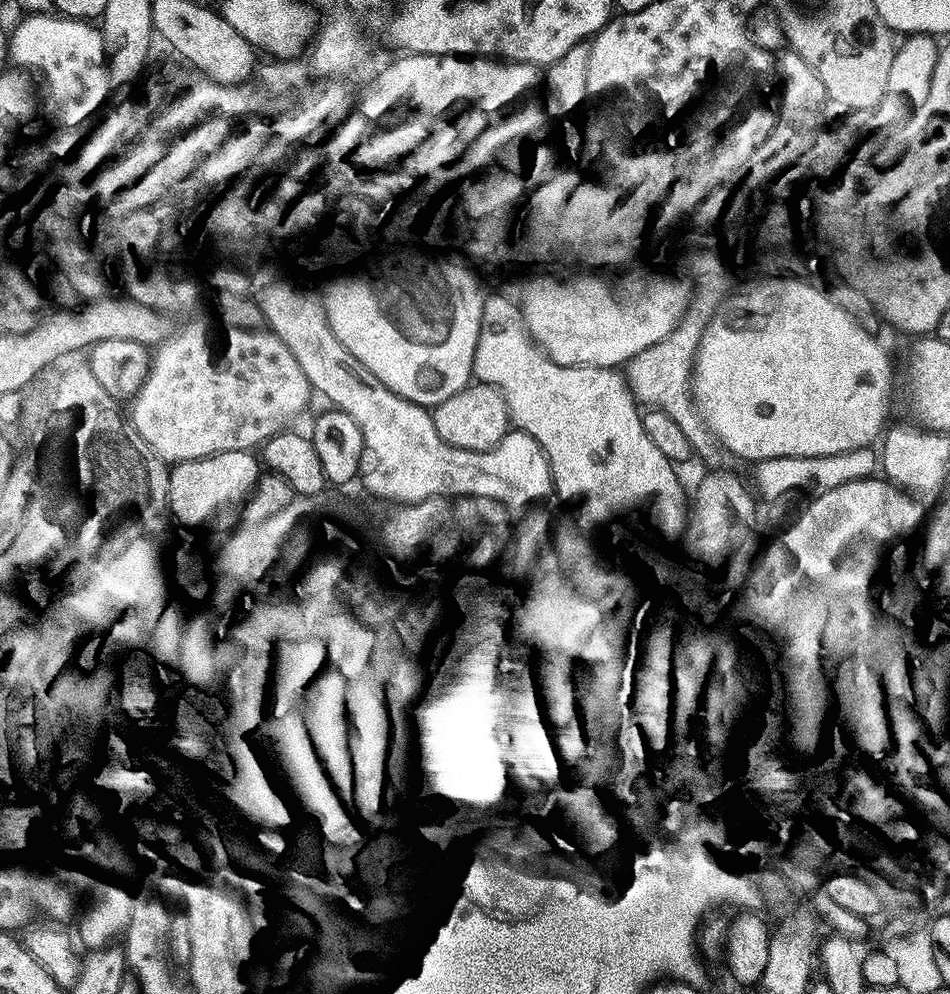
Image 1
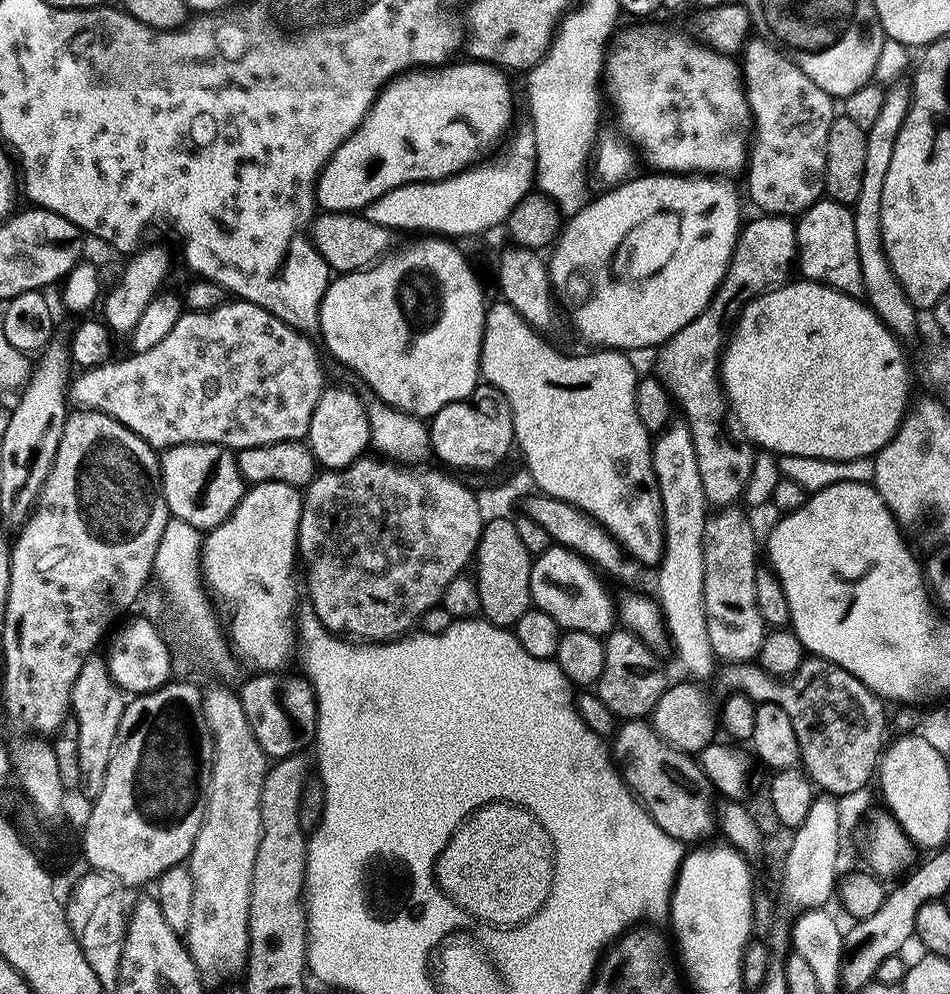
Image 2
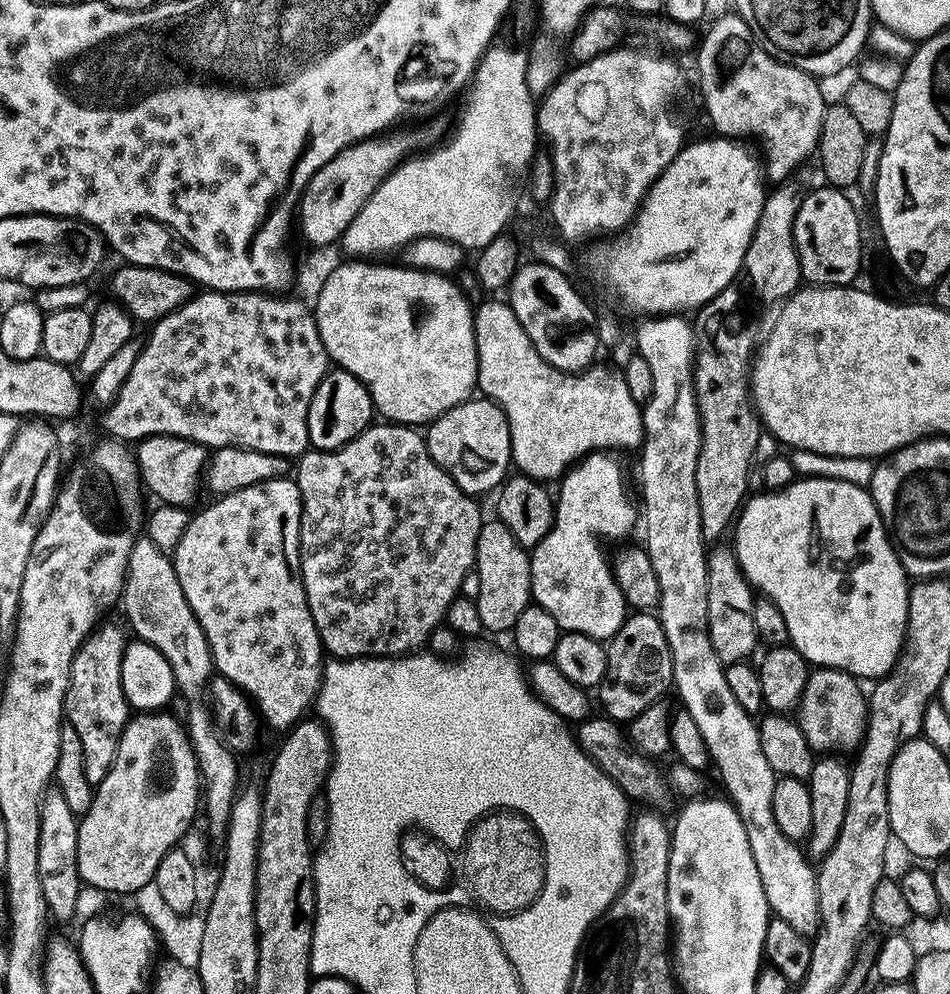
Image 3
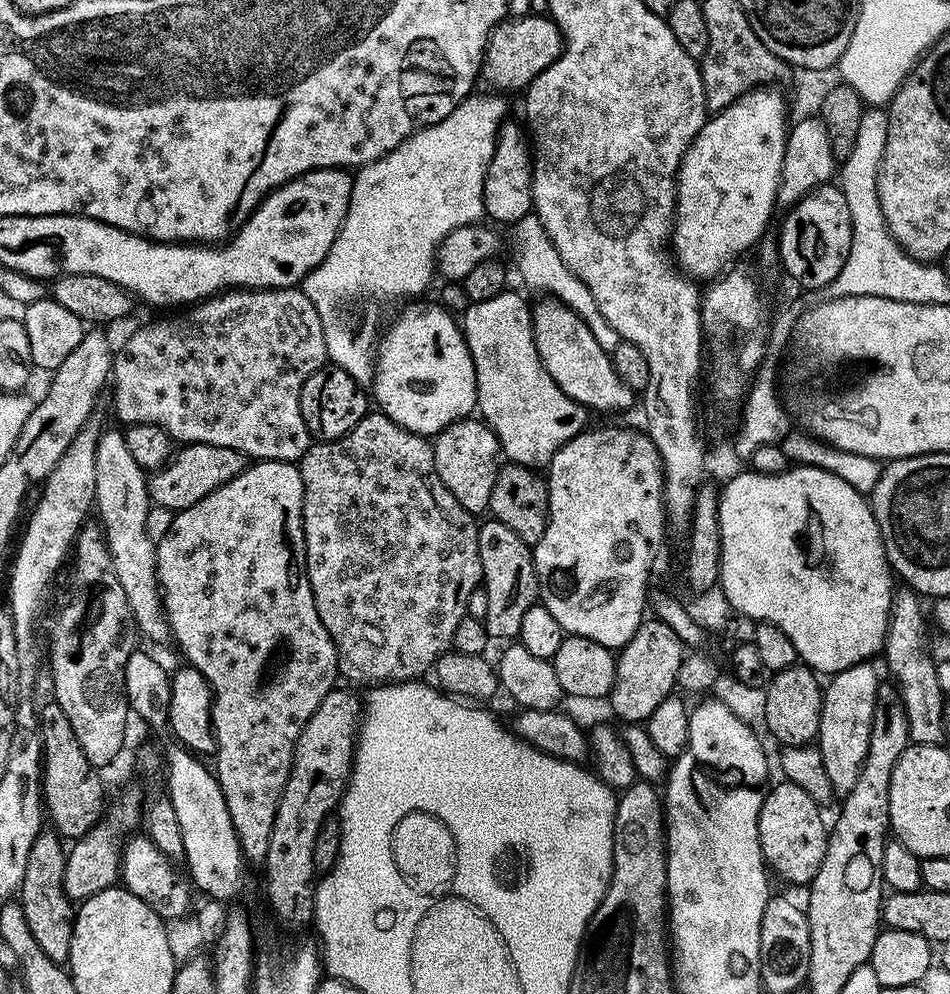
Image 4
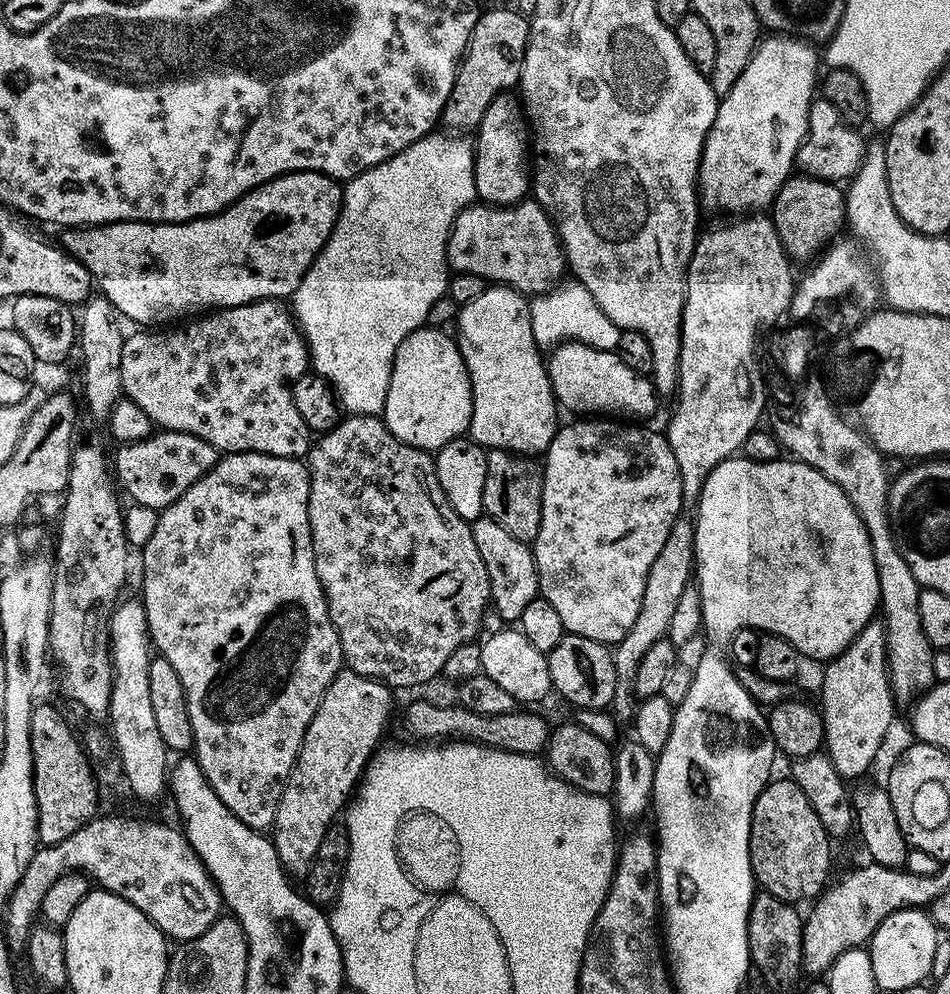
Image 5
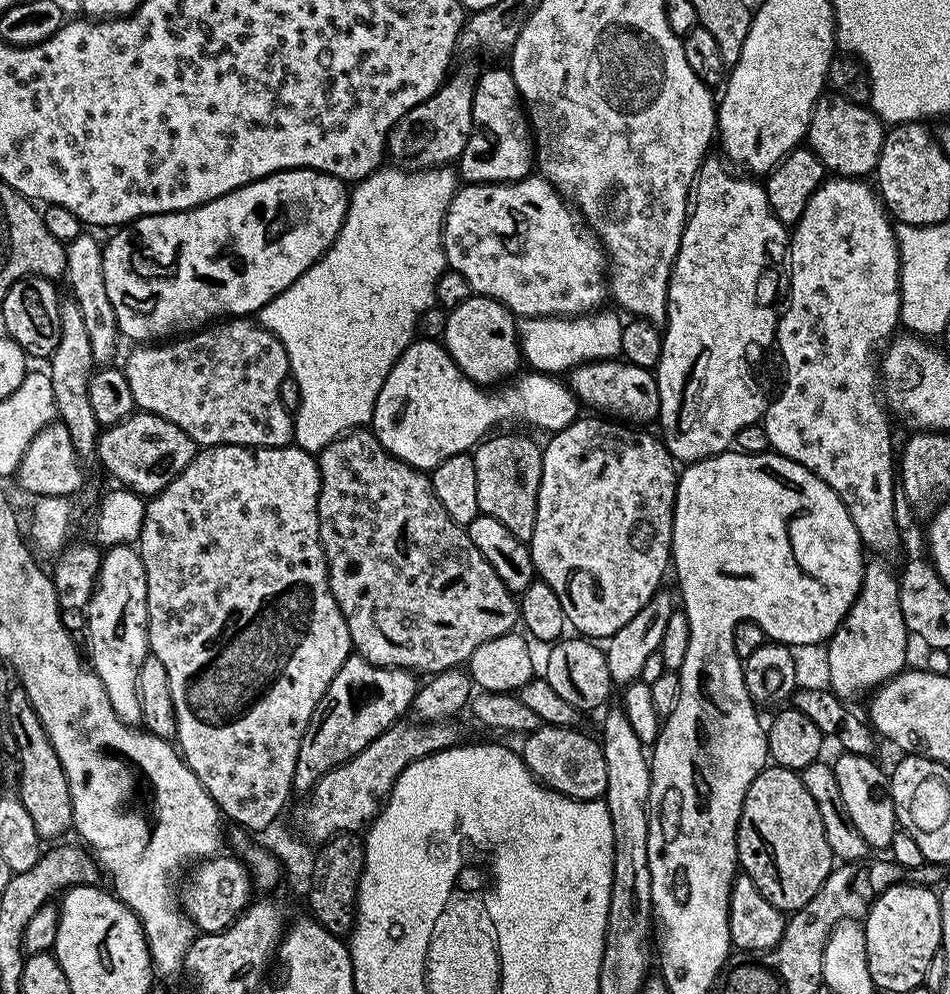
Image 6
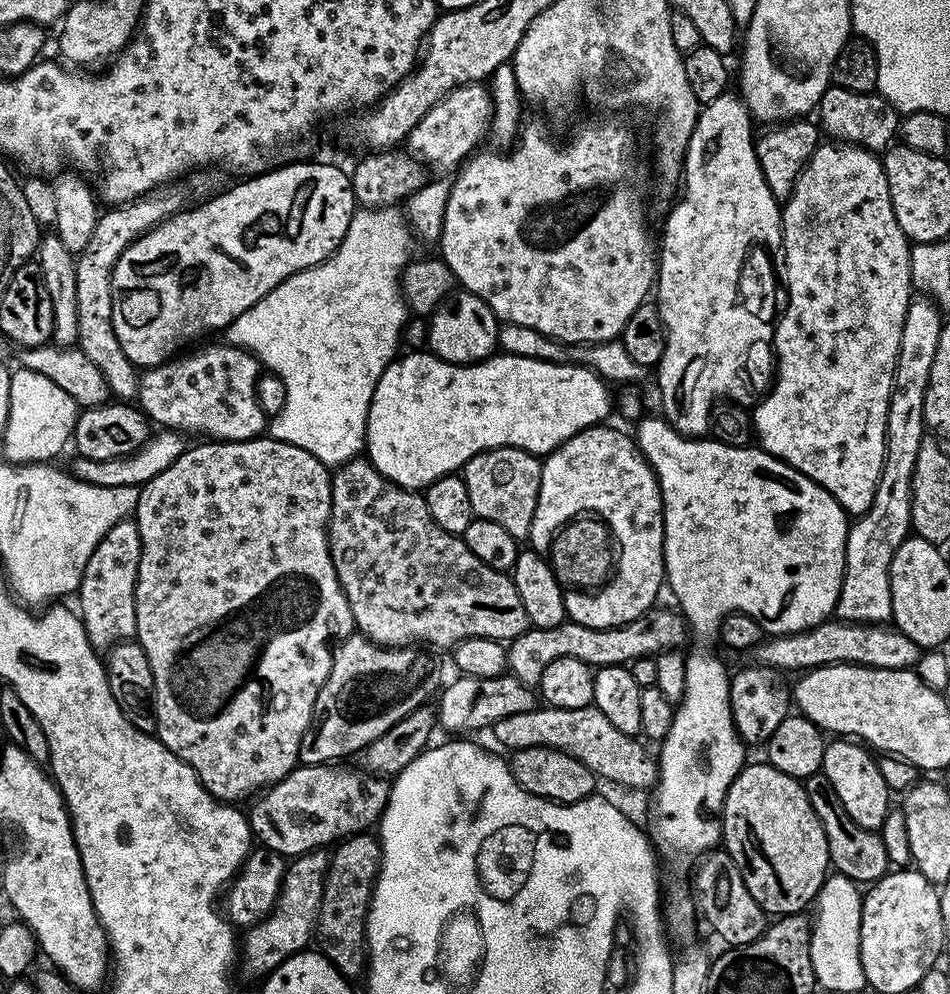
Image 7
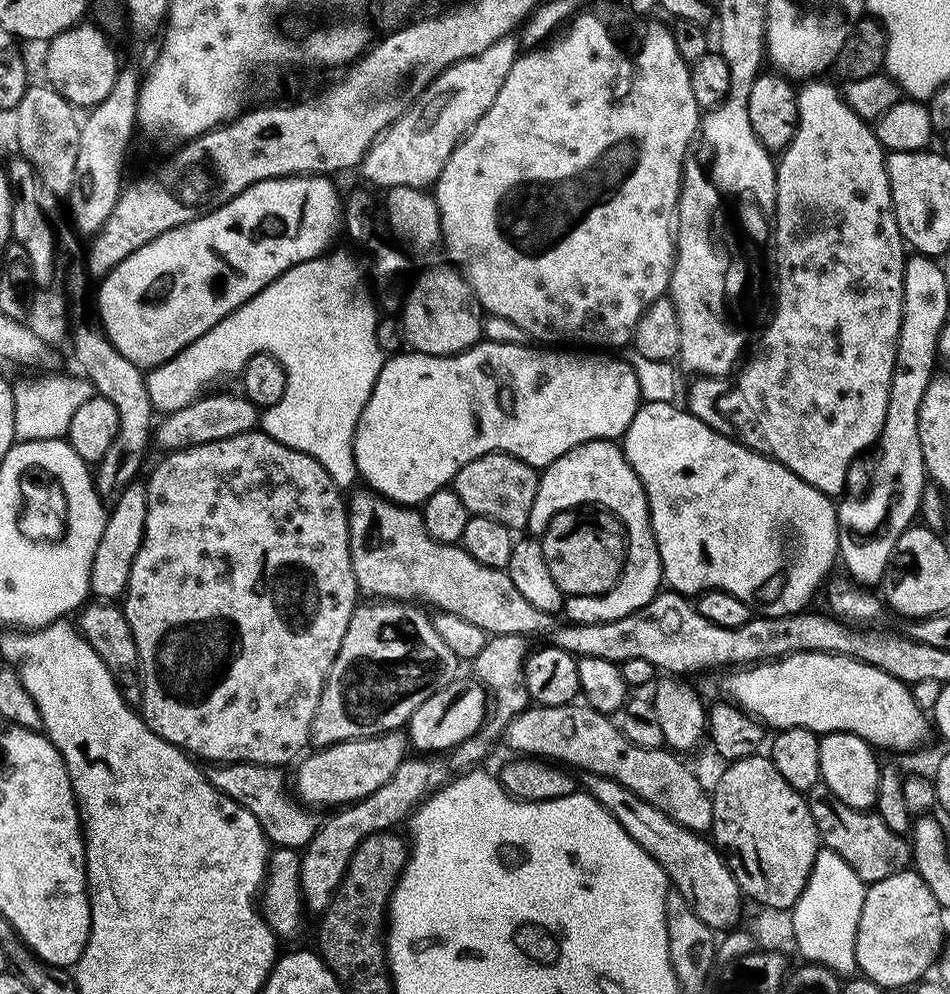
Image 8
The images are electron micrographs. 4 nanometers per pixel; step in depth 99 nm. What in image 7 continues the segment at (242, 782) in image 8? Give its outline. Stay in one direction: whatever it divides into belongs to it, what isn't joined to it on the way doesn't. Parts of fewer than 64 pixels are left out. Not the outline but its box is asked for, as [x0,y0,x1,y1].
[246,763,390,858]

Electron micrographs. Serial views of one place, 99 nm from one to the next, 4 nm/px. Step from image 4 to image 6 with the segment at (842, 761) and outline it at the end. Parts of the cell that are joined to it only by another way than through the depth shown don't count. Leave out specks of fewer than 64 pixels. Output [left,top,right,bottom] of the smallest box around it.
[826,558,910,698]

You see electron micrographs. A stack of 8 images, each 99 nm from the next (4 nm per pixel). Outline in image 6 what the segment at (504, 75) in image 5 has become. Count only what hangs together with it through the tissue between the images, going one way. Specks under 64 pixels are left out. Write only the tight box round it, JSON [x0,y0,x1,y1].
[387,72,477,168]

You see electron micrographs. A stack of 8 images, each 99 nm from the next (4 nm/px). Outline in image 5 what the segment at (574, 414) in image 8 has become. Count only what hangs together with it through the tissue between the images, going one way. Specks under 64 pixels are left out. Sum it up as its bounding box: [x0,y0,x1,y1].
[382,326,472,453]

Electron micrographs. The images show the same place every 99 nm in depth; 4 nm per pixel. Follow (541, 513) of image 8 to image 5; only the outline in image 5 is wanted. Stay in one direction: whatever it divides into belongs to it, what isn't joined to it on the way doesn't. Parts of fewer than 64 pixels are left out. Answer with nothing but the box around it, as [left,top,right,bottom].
[531,418,686,646]

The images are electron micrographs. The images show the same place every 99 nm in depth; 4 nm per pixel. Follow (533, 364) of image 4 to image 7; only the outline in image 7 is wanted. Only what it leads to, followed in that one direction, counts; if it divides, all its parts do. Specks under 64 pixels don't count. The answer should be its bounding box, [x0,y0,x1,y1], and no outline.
[427,290,501,364]

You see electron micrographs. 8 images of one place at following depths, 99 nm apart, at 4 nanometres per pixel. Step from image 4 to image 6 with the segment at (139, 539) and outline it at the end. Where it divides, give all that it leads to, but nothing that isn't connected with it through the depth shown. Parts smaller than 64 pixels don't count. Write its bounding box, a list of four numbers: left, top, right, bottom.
[65,234,120,366]

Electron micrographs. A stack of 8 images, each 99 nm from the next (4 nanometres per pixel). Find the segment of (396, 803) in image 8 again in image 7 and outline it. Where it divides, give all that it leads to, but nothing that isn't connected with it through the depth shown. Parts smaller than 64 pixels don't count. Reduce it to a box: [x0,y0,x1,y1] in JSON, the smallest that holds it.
[242,850,329,977]

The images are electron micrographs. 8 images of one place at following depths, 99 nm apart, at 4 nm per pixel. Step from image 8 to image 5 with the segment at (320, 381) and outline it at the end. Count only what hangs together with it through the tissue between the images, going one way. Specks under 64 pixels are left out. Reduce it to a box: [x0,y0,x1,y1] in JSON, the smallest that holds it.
[290,134,477,416]

